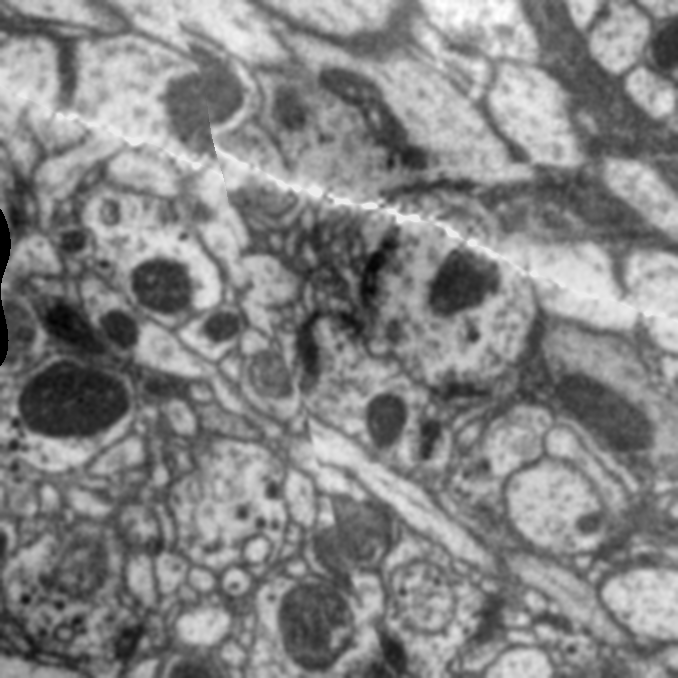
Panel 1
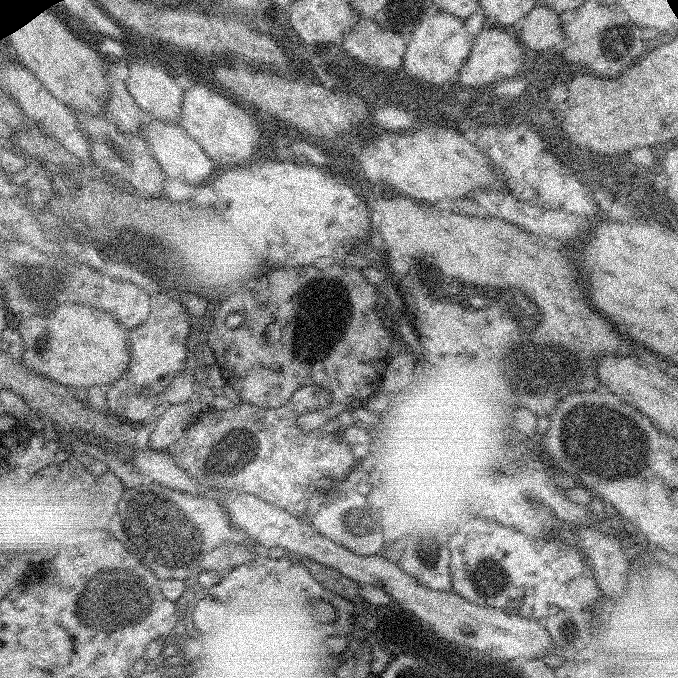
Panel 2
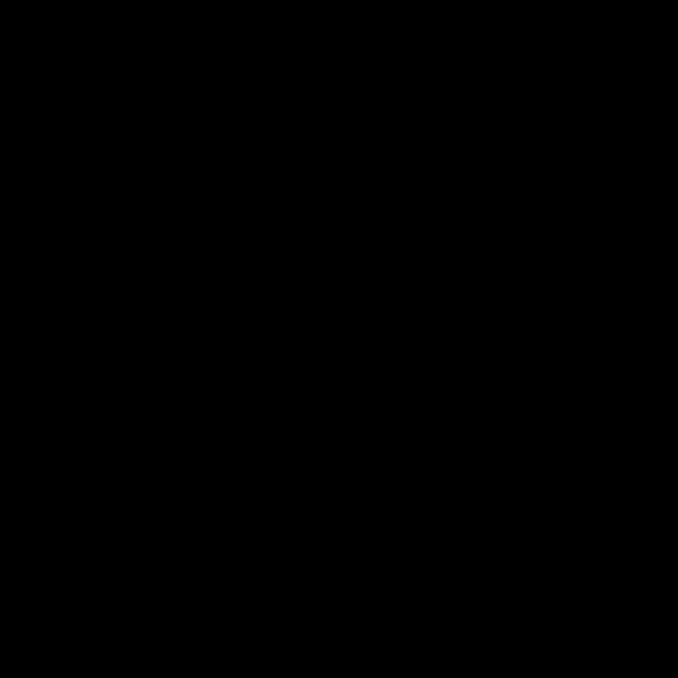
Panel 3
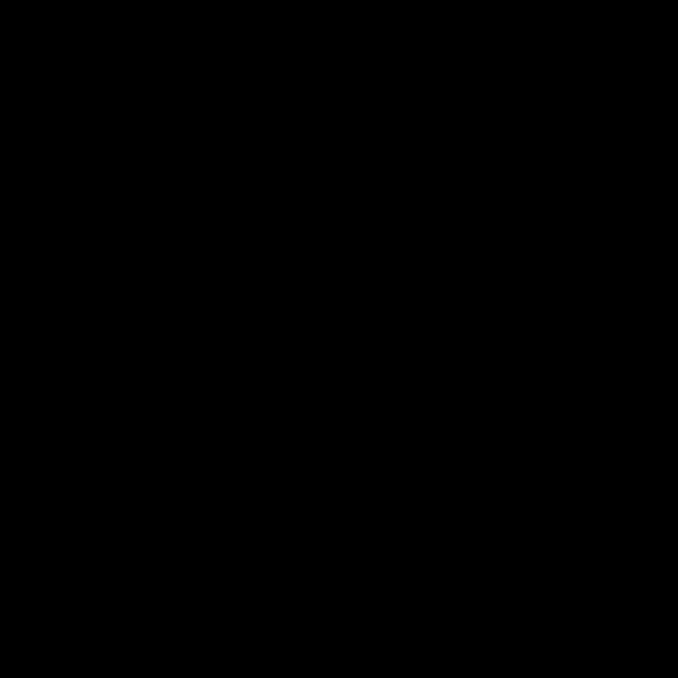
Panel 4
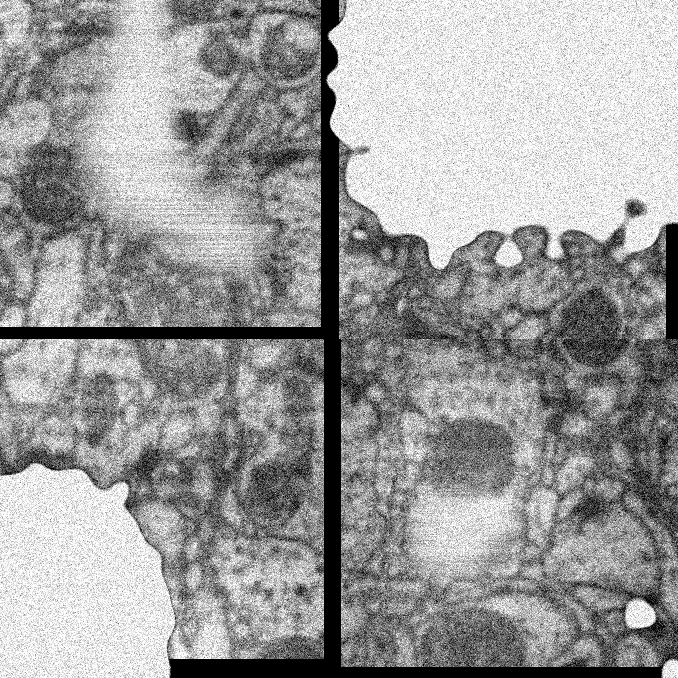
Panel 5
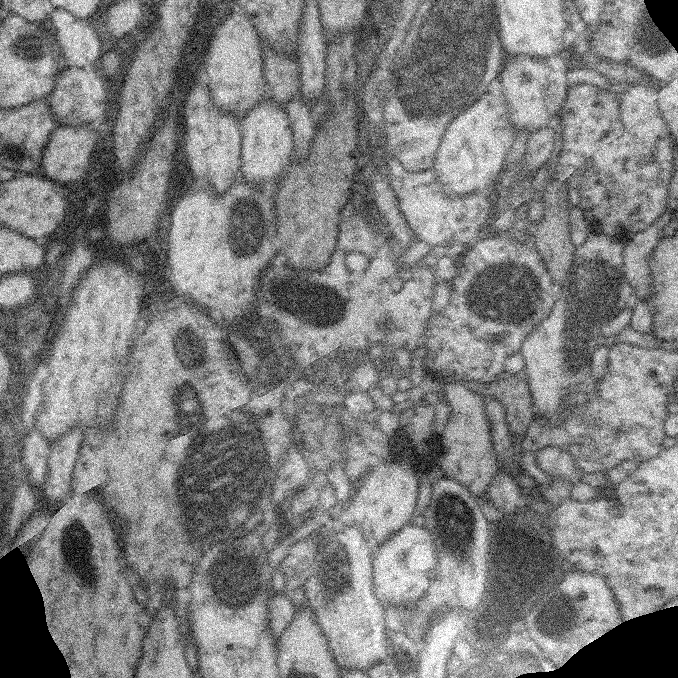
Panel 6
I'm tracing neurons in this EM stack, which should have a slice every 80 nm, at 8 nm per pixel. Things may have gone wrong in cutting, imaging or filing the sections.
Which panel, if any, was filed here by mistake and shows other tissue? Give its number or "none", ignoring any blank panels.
5

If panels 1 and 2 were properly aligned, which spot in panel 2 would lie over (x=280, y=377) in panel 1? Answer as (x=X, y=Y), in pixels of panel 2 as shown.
(x=351, y=511)

